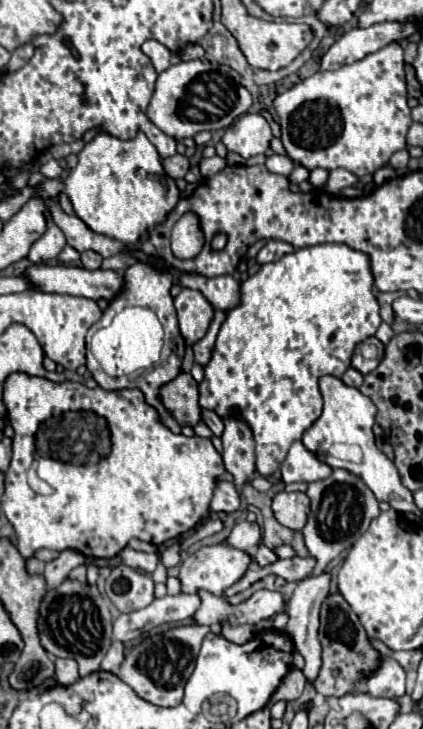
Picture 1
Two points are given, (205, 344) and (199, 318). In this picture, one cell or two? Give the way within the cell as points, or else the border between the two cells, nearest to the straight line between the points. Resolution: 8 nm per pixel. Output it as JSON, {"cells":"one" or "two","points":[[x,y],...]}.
{"cells":"two","points":[[192,345],[201,340],[207,333],[214,316],[214,310]]}

